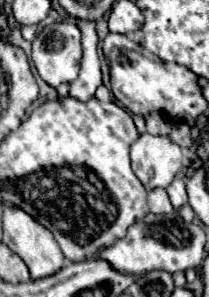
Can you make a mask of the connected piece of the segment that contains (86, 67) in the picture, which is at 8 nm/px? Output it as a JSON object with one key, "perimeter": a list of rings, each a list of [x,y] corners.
{"perimeter":[[[75,19],[77,27],[83,33],[83,59],[81,59],[81,71],[77,81],[69,85],[69,95],[79,101],[87,101],[95,95],[97,87],[101,85],[101,69],[99,69],[99,55],[97,55],[97,31],[95,21],[81,21]]]}

